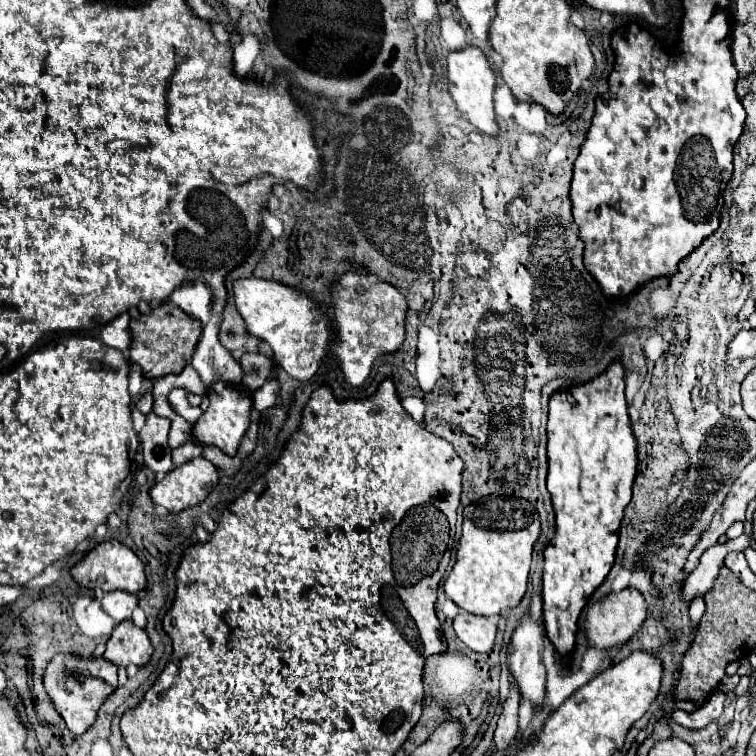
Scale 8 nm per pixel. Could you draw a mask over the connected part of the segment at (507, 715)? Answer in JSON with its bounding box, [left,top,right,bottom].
[495,683,521,749]

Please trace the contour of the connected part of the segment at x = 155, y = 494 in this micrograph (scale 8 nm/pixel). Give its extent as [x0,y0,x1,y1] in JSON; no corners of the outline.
[149,457,217,513]

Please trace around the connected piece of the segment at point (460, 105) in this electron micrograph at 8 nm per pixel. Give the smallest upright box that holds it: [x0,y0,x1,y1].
[447,45,497,135]

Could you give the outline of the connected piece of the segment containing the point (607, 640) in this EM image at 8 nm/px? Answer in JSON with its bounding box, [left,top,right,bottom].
[585,589,647,649]

